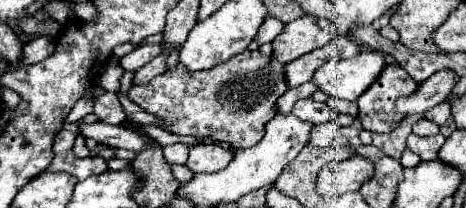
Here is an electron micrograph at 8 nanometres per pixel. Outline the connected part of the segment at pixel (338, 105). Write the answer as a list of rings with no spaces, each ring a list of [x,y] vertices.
[[[330,98],[328,104],[332,106],[334,114],[350,114],[350,116],[358,116],[358,106],[356,102],[348,102],[348,100],[340,100],[340,98]]]

